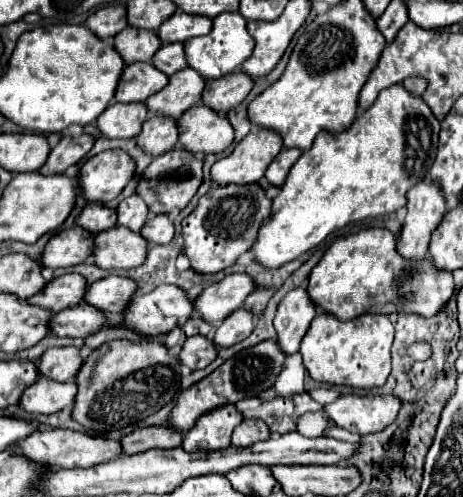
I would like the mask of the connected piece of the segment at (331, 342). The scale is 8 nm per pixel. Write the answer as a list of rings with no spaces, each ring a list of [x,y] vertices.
[[[319,313],[305,339],[301,341],[299,353],[303,355],[303,365],[315,381],[347,385],[355,389],[381,387],[391,371],[391,345],[393,345],[393,325],[387,315],[361,315],[353,321],[339,321],[329,313]]]

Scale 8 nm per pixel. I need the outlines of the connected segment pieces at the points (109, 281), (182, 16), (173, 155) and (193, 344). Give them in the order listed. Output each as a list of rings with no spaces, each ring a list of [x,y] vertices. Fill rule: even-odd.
[[[109,275],[109,277],[89,285],[89,289],[85,293],[85,301],[105,313],[121,315],[125,311],[125,307],[129,307],[135,291],[137,291],[137,283],[133,279]]]
[[[177,11],[173,17],[169,17],[165,23],[161,23],[161,27],[157,29],[157,35],[161,37],[161,41],[167,43],[175,43],[175,41],[187,41],[193,37],[201,37],[207,35],[211,31],[213,23],[209,17],[197,17],[197,15],[189,15],[183,11]]]
[[[175,147],[173,151],[155,157],[151,165],[143,173],[143,181],[137,187],[137,195],[147,203],[149,211],[159,213],[171,213],[175,209],[183,209],[191,197],[197,193],[201,181],[203,181],[203,157],[191,151],[185,151],[183,147]]]
[[[203,335],[189,337],[181,349],[181,363],[191,369],[205,369],[217,357],[217,347],[211,339]]]

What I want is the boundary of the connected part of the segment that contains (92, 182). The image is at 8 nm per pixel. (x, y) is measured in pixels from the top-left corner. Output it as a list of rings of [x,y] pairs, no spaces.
[[[109,149],[93,155],[81,167],[81,191],[85,199],[113,201],[135,175],[135,161],[123,149]]]

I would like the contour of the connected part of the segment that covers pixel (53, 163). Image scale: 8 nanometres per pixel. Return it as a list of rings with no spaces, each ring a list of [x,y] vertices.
[[[83,133],[79,137],[71,137],[65,135],[59,145],[55,149],[51,149],[47,163],[41,167],[41,173],[49,173],[49,175],[57,175],[57,173],[65,173],[67,167],[77,165],[93,147],[95,137]]]

